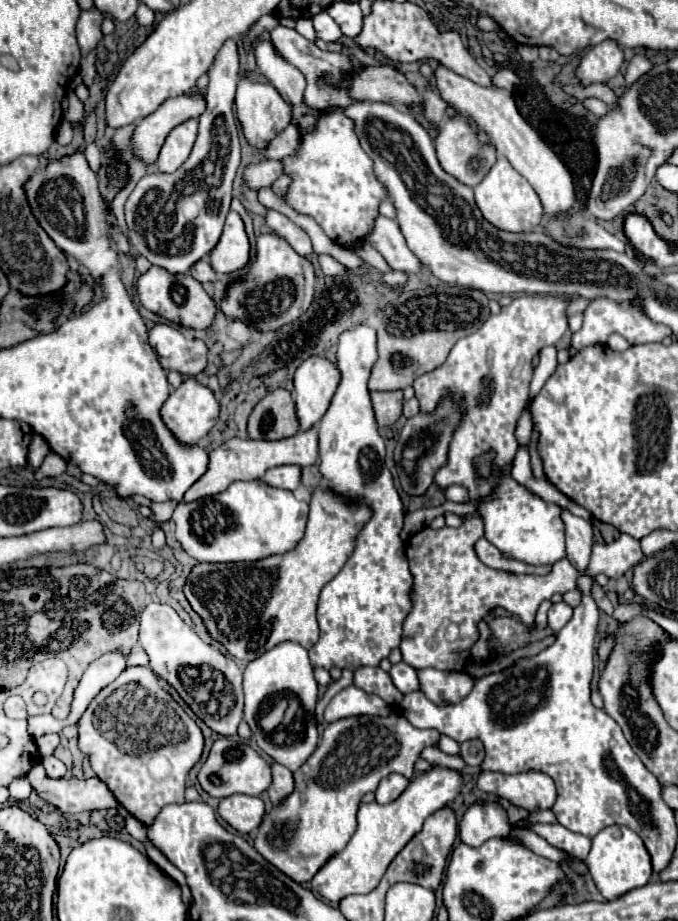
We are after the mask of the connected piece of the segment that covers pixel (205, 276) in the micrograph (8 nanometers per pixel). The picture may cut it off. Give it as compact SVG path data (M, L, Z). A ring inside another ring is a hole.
M204 257L202 261L196 261L192 267L190 267L190 275L194 279L198 279L200 283L208 283L208 281L216 281L216 273L212 271L210 267L210 261Z

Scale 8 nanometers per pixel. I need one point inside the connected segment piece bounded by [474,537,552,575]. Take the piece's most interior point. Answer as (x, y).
(487, 553)

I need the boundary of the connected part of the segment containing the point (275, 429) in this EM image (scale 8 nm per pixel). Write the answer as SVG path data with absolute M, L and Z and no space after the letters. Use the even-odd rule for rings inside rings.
M270 391L252 411L248 419L250 439L286 439L298 433L298 419L290 391Z

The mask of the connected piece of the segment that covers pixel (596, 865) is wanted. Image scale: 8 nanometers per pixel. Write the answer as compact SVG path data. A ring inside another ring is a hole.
M610 825L604 827L594 839L592 839L592 847L590 853L584 861L590 869L590 875L598 887L598 891L608 899L618 899L620 895L638 889L642 885L646 885L652 877L652 863L650 863L650 855L642 843L642 839L638 837L638 833L634 833L632 829L624 827L624 825Z

